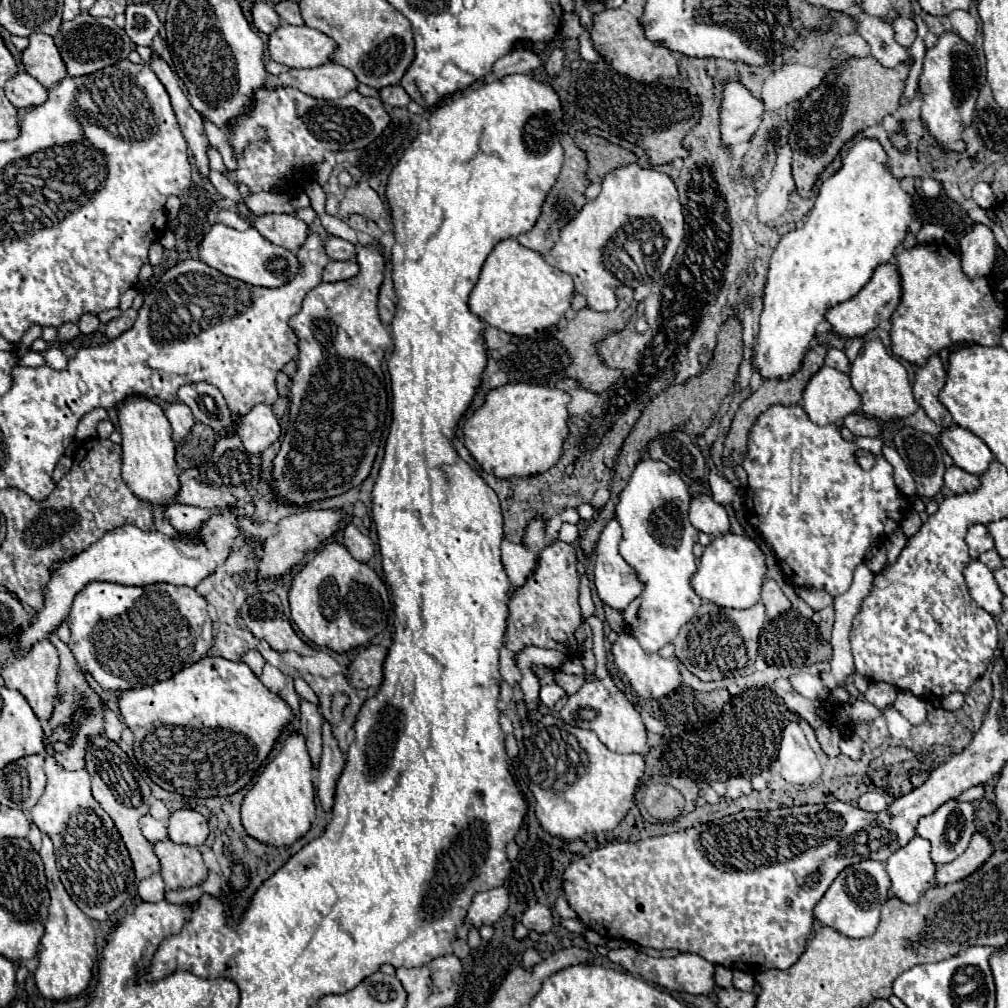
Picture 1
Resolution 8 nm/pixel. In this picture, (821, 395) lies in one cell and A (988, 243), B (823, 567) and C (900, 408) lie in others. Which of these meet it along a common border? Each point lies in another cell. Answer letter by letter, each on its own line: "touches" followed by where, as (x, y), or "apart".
A: apart
B: touches (813, 421)
C: touches (855, 390)

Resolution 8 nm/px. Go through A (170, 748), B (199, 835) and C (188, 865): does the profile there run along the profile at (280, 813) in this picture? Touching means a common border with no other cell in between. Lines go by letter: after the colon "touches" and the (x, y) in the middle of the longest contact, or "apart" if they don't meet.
A: touches (258, 771)
B: apart
C: apart

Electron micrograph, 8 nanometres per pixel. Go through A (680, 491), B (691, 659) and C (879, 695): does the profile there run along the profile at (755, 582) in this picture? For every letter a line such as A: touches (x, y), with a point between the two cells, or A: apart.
A: touches (693, 586)
B: touches (730, 607)
C: apart

